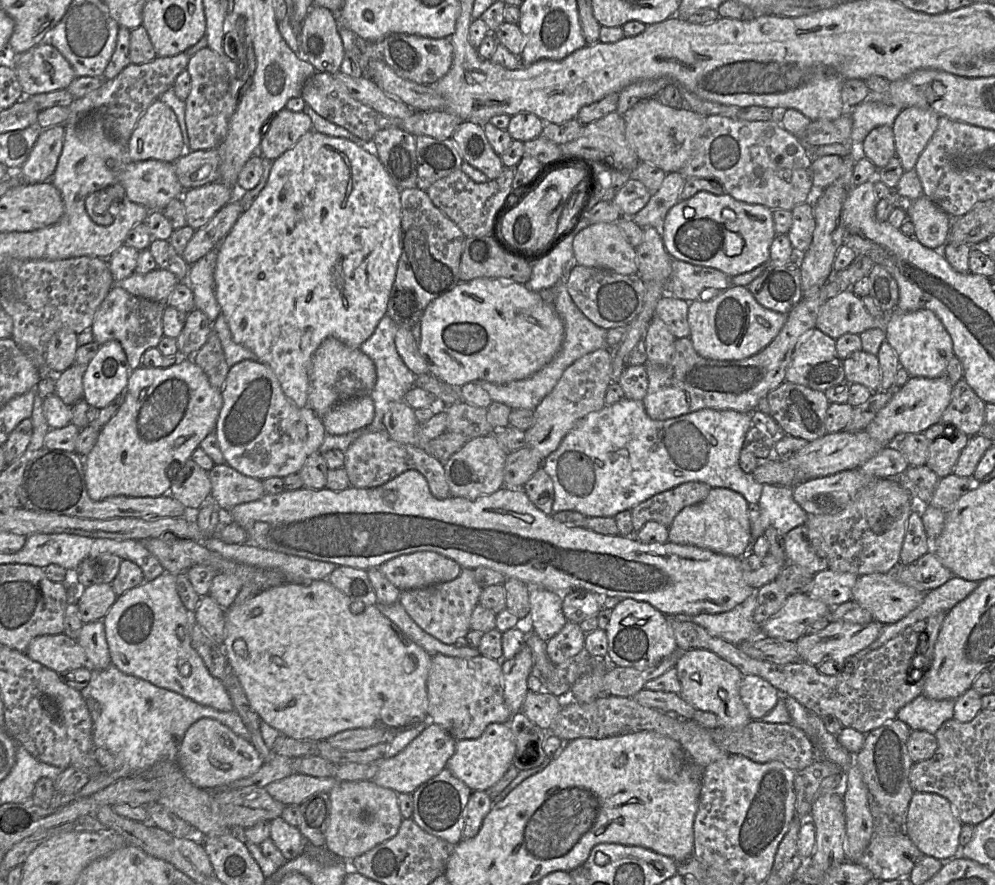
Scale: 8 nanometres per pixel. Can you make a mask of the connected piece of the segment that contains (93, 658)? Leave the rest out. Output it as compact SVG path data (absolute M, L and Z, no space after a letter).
M103 620L84 624L77 641L84 649L88 666L92 670L104 670L111 665Z

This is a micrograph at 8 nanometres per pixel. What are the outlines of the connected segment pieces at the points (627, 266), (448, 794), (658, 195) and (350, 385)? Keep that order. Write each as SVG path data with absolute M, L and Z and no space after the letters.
M595 223L581 230L573 241L575 263L585 267L611 270L622 275L638 272L636 250L623 236L617 223Z
M444 768L439 774L421 784L413 793L412 819L424 831L452 844L462 840L464 810L472 790Z
M680 172L667 173L660 188L652 194L645 207L632 217L634 222L642 228L661 228L669 210L682 201L680 192L685 182Z
M334 337L326 338L312 356L309 371L308 404L321 419L336 403L362 395L370 395L376 383L373 361L360 348L352 348Z

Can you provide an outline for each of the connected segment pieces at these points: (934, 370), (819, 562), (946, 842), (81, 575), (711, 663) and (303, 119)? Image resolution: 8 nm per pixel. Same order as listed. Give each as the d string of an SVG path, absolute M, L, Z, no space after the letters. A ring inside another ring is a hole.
M927 309L906 313L893 311L886 323L885 341L911 377L938 378L946 373L947 365L954 356L951 336L937 315Z
M805 524L793 528L784 536L784 553L787 563L796 564L812 574L828 568L826 558L819 556L812 548L809 542L808 529Z
M915 792L908 806L903 830L924 855L944 862L959 854L962 825L952 804L945 797L936 793Z
M100 554L83 560L74 571L69 571L73 580L84 587L95 584L111 584L119 572L122 559L114 554Z
M690 649L680 655L674 667L681 684L679 695L696 710L714 713L719 726L741 728L752 721L739 695L743 675L735 666L709 650Z
M284 108L263 126L264 135L256 154L266 160L274 161L312 129L313 123L307 114Z

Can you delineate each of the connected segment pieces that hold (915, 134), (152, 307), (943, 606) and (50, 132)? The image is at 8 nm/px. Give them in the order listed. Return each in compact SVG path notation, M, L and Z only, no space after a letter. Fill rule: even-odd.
M918 107L903 109L896 118L892 126L895 155L905 172L915 169L919 156L938 127L940 118L935 112Z
M113 284L105 299L95 312L91 332L93 341L102 345L108 341L118 341L127 357L131 370L141 366L143 353L155 348L163 337L162 316L166 304L134 296L120 286Z
M952 576L941 586L927 592L921 604L894 624L885 625L879 636L855 656L862 659L897 636L907 627L939 612L948 612L976 589L979 582Z
M63 125L41 130L27 160L13 173L17 173L25 183L49 181L62 152L64 134Z

